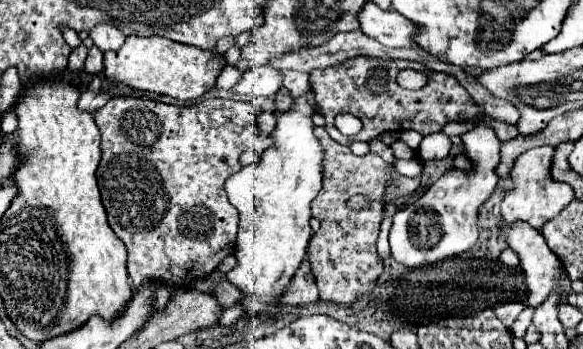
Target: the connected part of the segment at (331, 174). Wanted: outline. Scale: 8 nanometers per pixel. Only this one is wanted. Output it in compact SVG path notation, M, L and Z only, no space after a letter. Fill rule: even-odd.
M316 128L314 134L320 140L326 158L322 168L324 184L320 194L312 200L312 216L318 218L322 226L308 244L310 264L316 278L316 286L320 290L320 300L350 306L362 292L372 290L372 284L382 272L382 260L376 254L376 238L384 208L384 202L380 202L380 194L390 174L378 154L370 152L366 156L354 156L348 146L342 146L332 140L324 128ZM354 194L368 196L372 208L364 212L348 210L346 200Z

